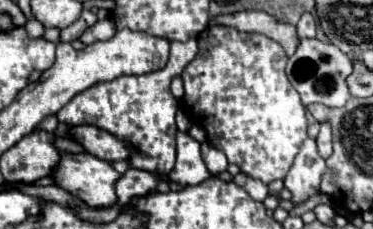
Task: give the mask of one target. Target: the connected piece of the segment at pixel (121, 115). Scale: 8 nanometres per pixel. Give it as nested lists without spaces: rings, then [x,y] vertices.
[[[189,39],[185,43],[171,41],[171,55],[165,69],[145,75],[123,75],[113,79],[111,83],[101,81],[93,87],[81,91],[69,105],[65,105],[57,119],[61,123],[71,125],[93,125],[97,129],[109,131],[115,137],[137,145],[137,157],[131,157],[129,163],[135,169],[145,171],[159,171],[171,173],[175,167],[177,147],[177,126],[175,116],[177,113],[177,100],[171,95],[171,79],[181,73],[181,69],[197,55],[197,39]]]

